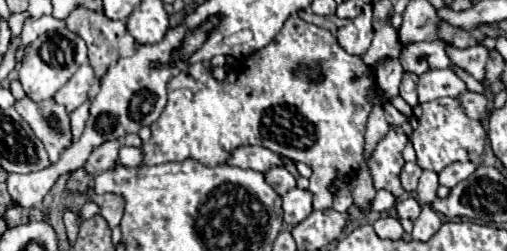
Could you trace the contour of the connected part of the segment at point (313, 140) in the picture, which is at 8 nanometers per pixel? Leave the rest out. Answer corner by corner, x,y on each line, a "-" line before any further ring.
290,16
276,38
250,56
248,66
238,68
238,74
228,72
226,80
216,82
210,68
192,64
174,76
168,82
168,104
150,126
152,138
140,148
144,154
142,164
154,166
194,158
204,166
216,166
224,164
230,150
238,146
266,144
268,150
312,168
310,190
314,190
316,210
330,208
332,194
326,186
334,178
352,178
360,168
368,168
376,190
384,188
398,198
404,194
400,186
402,150
410,138
390,126
370,158
364,160
364,132
370,112
368,90
374,86
366,70
362,58
346,54
328,30

